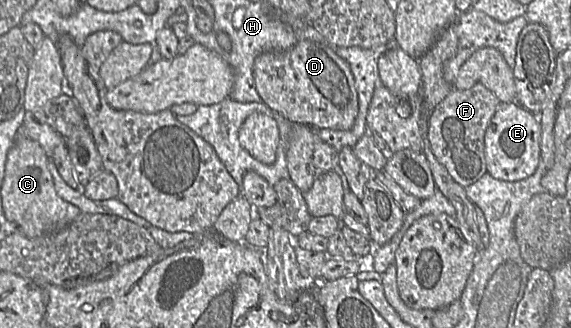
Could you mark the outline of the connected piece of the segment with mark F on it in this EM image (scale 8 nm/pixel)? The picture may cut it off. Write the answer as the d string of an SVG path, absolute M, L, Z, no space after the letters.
M480 83L467 90L452 88L434 109L428 124L428 141L437 161L464 188L487 173L484 136L501 101Z

